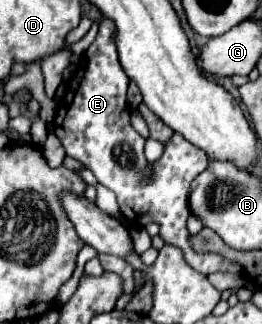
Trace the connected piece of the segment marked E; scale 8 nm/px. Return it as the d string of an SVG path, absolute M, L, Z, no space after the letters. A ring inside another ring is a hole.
M110 20L100 22L100 30L90 48L82 54L78 70L68 82L68 92L64 102L60 102L54 116L54 134L60 138L68 156L76 158L82 166L90 168L100 184L110 188L120 204L122 214L128 222L134 222L140 214L142 220L156 222L160 226L160 236L166 244L182 250L184 260L190 262L200 274L212 274L220 270L232 270L236 264L226 262L218 254L196 254L188 246L186 218L190 216L188 194L192 180L208 166L208 156L194 148L188 140L174 134L166 144L166 150L160 160L148 162L144 156L144 138L130 126L130 108L126 104L128 76L124 74L116 46L112 40L114 24ZM152 170L152 176L144 180L144 172Z

